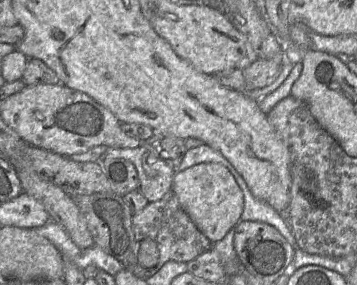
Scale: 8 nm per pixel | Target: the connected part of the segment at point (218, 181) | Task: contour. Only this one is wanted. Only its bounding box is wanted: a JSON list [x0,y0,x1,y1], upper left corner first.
[172,163,243,244]

